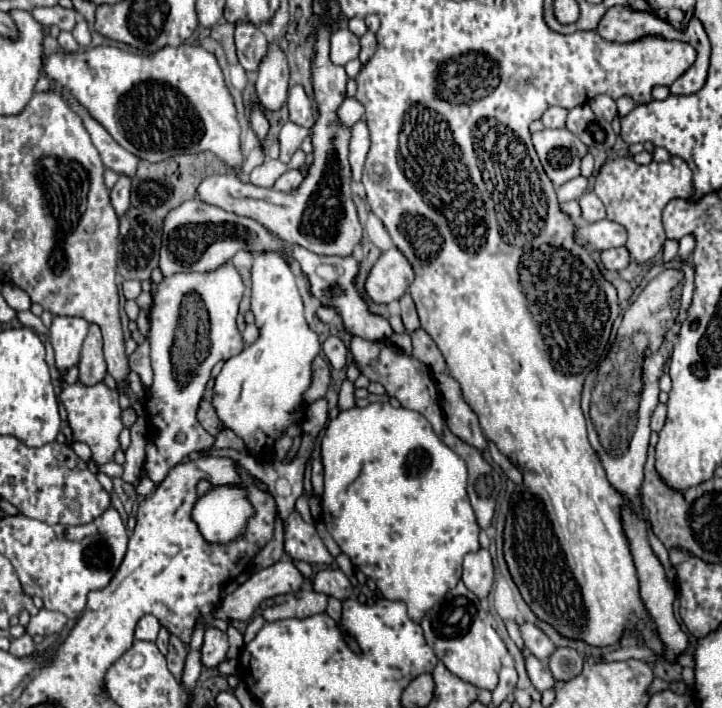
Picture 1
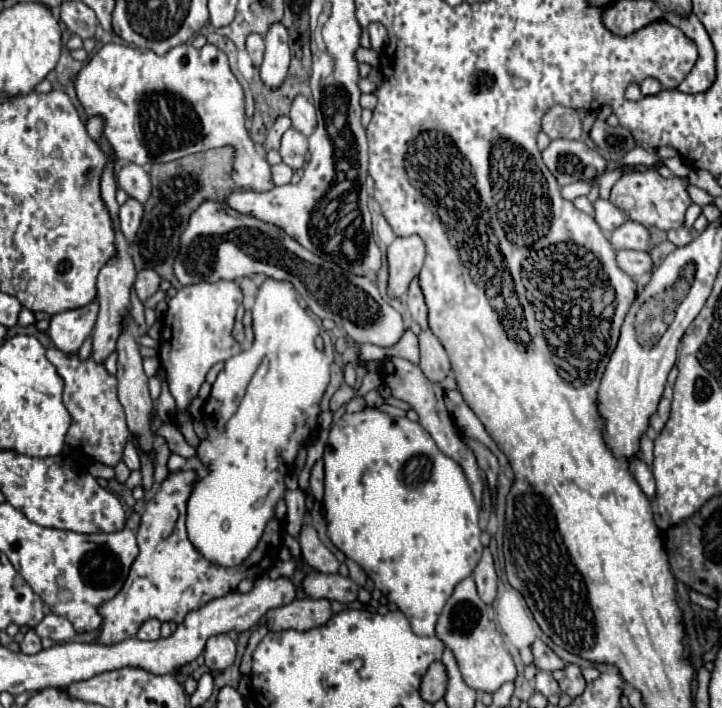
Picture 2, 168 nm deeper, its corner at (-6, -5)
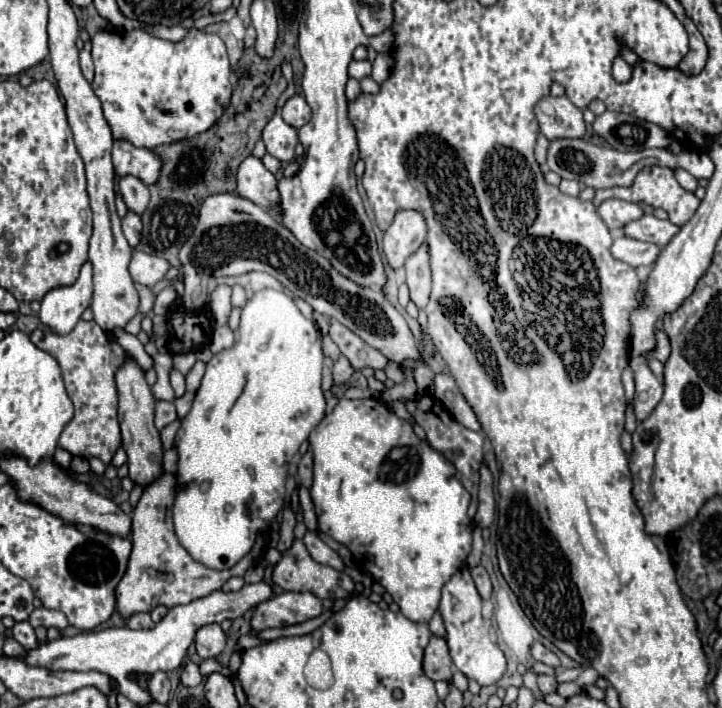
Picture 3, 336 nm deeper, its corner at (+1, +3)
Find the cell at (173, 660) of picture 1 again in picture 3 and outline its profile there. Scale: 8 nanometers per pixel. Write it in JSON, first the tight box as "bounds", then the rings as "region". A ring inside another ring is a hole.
{"bounds":[181,662,203,686],"region":[[[189,662],[189,664],[183,668],[183,672],[181,672],[181,682],[183,682],[185,686],[197,686],[201,680],[203,680],[203,676],[201,676],[201,672],[199,672],[199,666],[193,664],[193,662]]]}

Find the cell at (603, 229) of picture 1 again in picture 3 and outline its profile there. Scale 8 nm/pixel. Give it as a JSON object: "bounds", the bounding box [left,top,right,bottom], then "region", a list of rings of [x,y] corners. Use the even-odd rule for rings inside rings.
{"bounds":[625,214,681,246],"region":[[[645,214],[639,220],[633,220],[625,226],[625,234],[643,242],[651,242],[657,246],[665,246],[675,234],[677,230],[681,230],[679,226],[675,226],[671,220],[659,220],[653,214]]]}

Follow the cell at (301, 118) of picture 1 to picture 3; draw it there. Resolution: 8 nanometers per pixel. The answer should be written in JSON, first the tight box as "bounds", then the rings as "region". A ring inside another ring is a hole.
{"bounds":[281,94,311,128],"region":[[[295,94],[293,98],[289,98],[285,102],[285,106],[281,108],[281,114],[283,114],[283,120],[287,124],[291,124],[293,128],[301,128],[303,124],[309,122],[311,118],[311,108],[307,104],[307,100],[299,94]]]}

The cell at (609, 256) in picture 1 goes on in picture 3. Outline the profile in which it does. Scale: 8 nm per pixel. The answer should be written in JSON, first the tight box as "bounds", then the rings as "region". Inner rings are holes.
{"bounds":[611,236,661,268],"region":[[[623,236],[613,242],[611,252],[617,260],[623,260],[637,268],[637,266],[649,266],[649,264],[653,266],[655,260],[659,258],[661,248],[657,244],[649,244],[649,242],[641,242],[641,240]]]}

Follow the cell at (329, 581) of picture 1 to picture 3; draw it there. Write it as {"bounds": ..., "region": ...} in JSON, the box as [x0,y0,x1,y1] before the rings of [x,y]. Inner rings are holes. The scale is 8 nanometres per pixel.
{"bounds":[273,540,353,600],"region":[[[295,540],[293,546],[283,552],[283,558],[273,568],[273,582],[277,586],[281,586],[283,590],[311,592],[319,600],[325,600],[325,598],[331,598],[331,600],[347,598],[353,592],[353,580],[345,572],[339,572],[339,570],[333,570],[331,566],[325,566],[325,564],[315,562],[301,540]]]}

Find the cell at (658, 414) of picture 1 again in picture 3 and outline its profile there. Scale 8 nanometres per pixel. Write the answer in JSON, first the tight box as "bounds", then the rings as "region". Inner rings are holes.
{"bounds":[631,356,663,422],"region":[[[633,356],[631,368],[635,374],[635,398],[633,398],[633,410],[637,422],[645,420],[651,410],[657,406],[657,402],[663,396],[663,382],[649,370],[647,358]]]}

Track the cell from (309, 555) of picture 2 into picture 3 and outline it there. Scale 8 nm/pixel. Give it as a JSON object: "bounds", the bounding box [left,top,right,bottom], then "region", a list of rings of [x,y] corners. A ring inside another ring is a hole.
{"bounds":[303,532,345,570],"region":[[[307,532],[305,538],[303,538],[303,542],[305,542],[309,554],[313,556],[313,560],[317,560],[317,562],[321,562],[321,564],[327,564],[327,566],[331,566],[331,568],[335,568],[335,570],[343,570],[343,568],[345,568],[345,564],[343,564],[343,560],[339,558],[339,554],[333,552],[315,532]]]}

